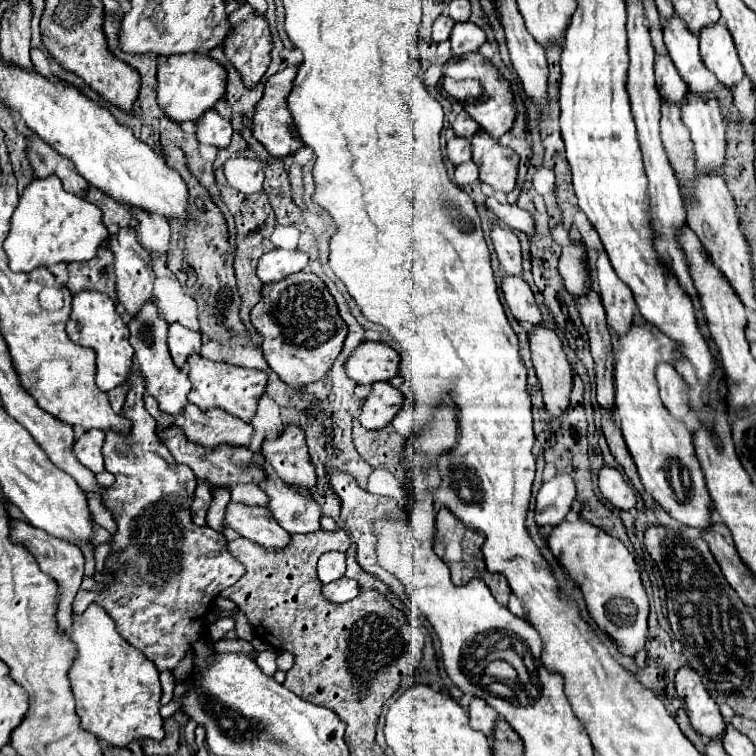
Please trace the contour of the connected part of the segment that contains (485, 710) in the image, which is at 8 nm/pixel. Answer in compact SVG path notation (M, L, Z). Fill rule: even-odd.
M474 697L470 701L470 707L468 707L468 715L470 715L470 725L482 733L486 733L488 737L492 737L494 733L494 723L496 723L496 717L498 713L486 703L482 701L480 697Z

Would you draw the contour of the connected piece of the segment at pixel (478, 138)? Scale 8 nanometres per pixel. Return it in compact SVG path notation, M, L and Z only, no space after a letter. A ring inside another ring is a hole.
M484 129L472 137L472 161L480 169L482 183L504 193L514 189L520 157L510 147L502 147Z

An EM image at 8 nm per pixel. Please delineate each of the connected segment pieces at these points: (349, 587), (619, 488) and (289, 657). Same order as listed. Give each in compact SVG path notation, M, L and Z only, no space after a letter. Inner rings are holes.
M342 577L338 581L324 585L322 593L326 595L326 599L332 599L332 603L346 603L360 593L360 587L358 587L358 581Z
M604 465L598 473L598 485L602 495L618 509L630 511L636 507L636 491L626 483L622 473L614 467Z
M276 651L276 665L280 671L288 671L294 665L294 655L288 651Z

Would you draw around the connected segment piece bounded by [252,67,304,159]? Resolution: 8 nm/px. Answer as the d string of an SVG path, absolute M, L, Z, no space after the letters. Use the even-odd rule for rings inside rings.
M284 67L282 71L278 71L276 75L272 75L266 83L264 95L262 99L254 105L254 121L252 121L252 135L266 147L266 151L274 157L288 157L292 153L296 153L300 147L304 147L304 143L300 141L300 137L296 137L294 133L294 125L292 125L292 115L288 111L288 95L292 91L292 83L294 83L294 75L296 75L296 67Z

